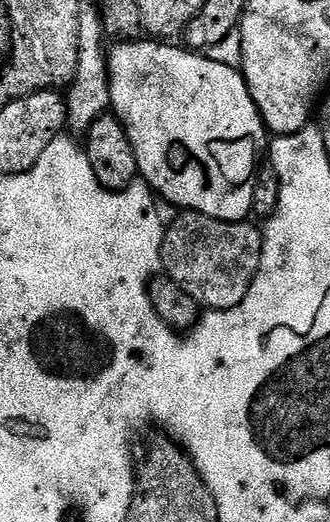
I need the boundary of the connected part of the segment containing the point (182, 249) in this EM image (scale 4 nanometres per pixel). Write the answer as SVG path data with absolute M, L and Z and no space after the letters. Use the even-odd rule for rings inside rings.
M183 212L173 224L165 228L160 252L161 270L165 278L176 284L176 288L187 291L196 302L207 310L229 310L242 303L249 291L250 283L257 274L258 263L261 262L261 230L250 225L248 221L231 222L210 219L200 213Z

